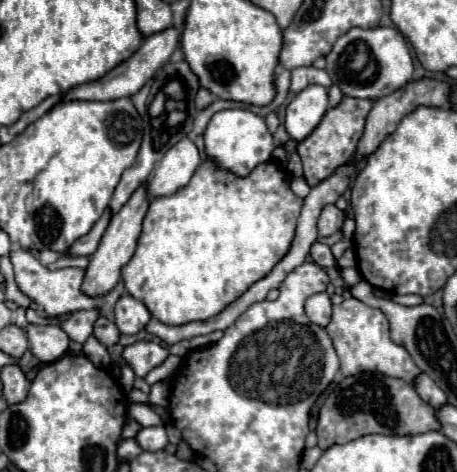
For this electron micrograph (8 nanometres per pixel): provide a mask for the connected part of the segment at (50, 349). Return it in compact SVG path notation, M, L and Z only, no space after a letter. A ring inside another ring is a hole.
M28 324L26 328L28 334L28 344L32 354L42 362L42 364L50 364L60 360L66 352L68 352L68 344L70 338L68 334L56 326L56 324L46 324L46 326L34 326Z

